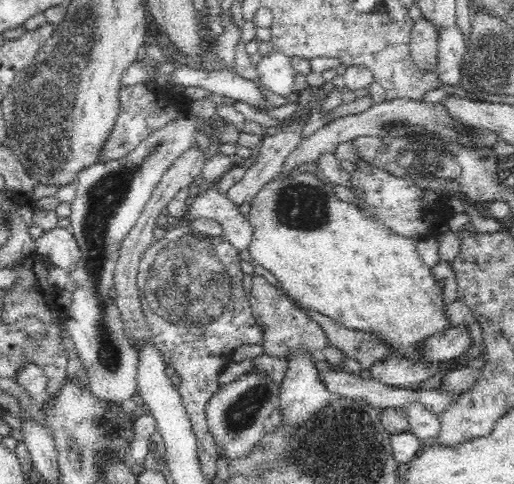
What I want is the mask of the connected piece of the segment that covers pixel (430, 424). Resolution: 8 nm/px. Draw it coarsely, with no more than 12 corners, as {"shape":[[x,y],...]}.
{"shape":[[416,402],[403,412],[424,445],[436,441],[441,422]]}

